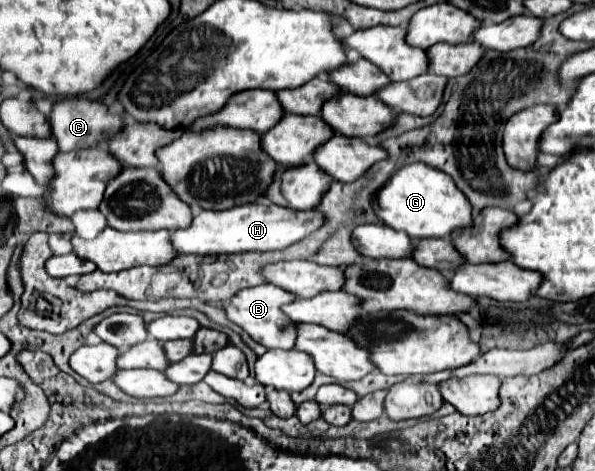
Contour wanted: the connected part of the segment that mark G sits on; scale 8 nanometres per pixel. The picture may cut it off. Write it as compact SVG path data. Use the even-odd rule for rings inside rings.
M409 164L397 170L375 194L373 208L387 226L407 232L415 242L423 238L445 238L455 230L463 230L473 224L473 208L451 176L425 164Z

